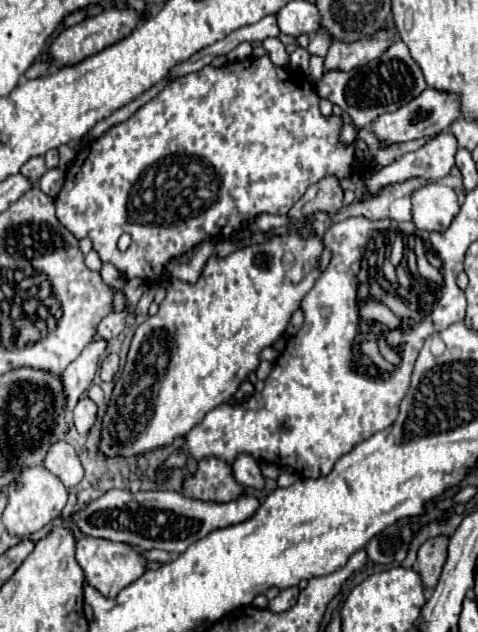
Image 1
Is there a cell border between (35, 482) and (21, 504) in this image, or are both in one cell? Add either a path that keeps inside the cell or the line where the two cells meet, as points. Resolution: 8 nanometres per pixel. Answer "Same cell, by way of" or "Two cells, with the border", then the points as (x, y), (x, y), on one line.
Same cell, by way of (29, 493)

